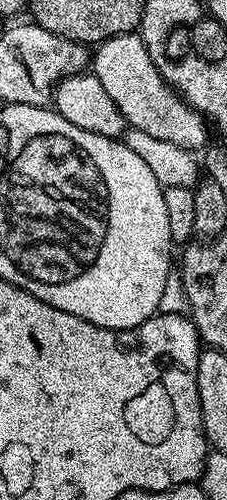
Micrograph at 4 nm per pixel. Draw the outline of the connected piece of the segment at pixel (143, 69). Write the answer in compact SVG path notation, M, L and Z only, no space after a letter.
M138 33L118 35L98 44L93 51L93 74L99 78L101 85L105 85L105 93L109 93L109 97L113 97L113 105L117 105L117 109L121 109L121 113L134 130L150 133L160 141L170 141L172 145L181 145L181 149L192 153L202 152L208 146L209 124L206 118L198 111L194 111L178 91L174 91L168 83L163 82L162 73L157 69L149 49L145 49L143 39Z

